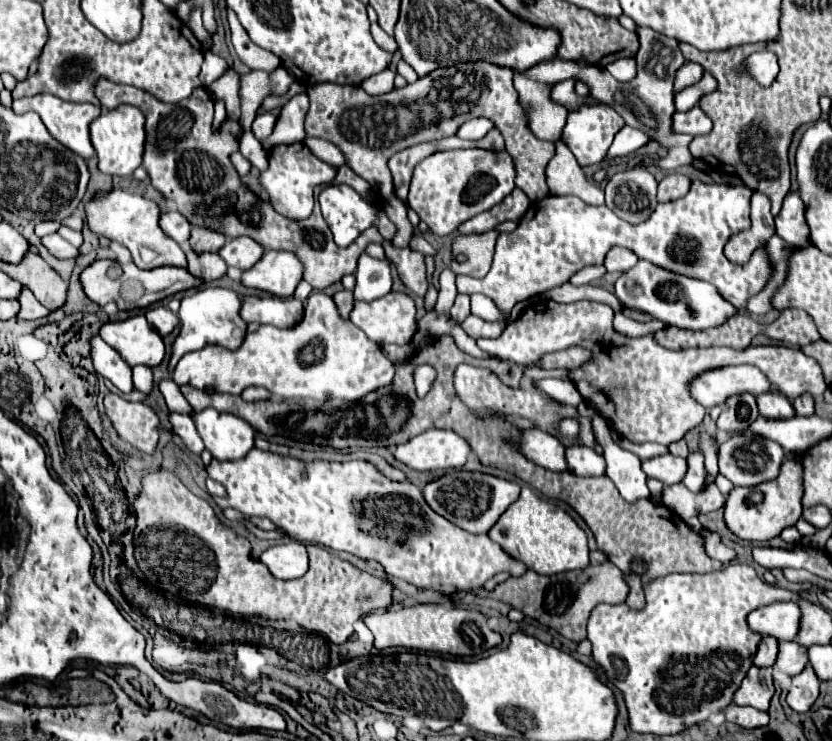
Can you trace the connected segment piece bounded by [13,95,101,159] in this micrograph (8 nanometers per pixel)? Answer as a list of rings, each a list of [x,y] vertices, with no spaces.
[[[33,95],[33,97],[25,97],[25,99],[17,99],[13,101],[13,111],[15,113],[25,113],[25,111],[35,111],[41,121],[45,123],[47,131],[67,149],[71,149],[73,153],[81,155],[83,159],[89,159],[93,155],[93,147],[89,145],[89,123],[99,117],[101,107],[89,105],[89,103],[67,103],[61,101],[53,95]]]

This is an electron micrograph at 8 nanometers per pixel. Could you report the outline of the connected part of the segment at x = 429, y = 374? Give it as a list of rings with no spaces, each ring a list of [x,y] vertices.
[[[417,365],[415,367],[413,381],[415,381],[415,389],[417,389],[419,397],[425,397],[431,391],[435,377],[437,377],[437,373],[435,373],[435,369],[431,365]]]

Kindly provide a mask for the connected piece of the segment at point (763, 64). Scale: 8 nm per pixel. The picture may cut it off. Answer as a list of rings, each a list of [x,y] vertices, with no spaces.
[[[761,51],[745,60],[744,69],[757,83],[769,87],[779,72],[778,60],[775,54]]]

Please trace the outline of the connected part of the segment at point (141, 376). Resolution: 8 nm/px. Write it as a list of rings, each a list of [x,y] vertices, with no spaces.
[[[138,365],[132,369],[132,379],[134,387],[141,393],[149,395],[153,391],[154,381],[152,369],[145,365]]]

